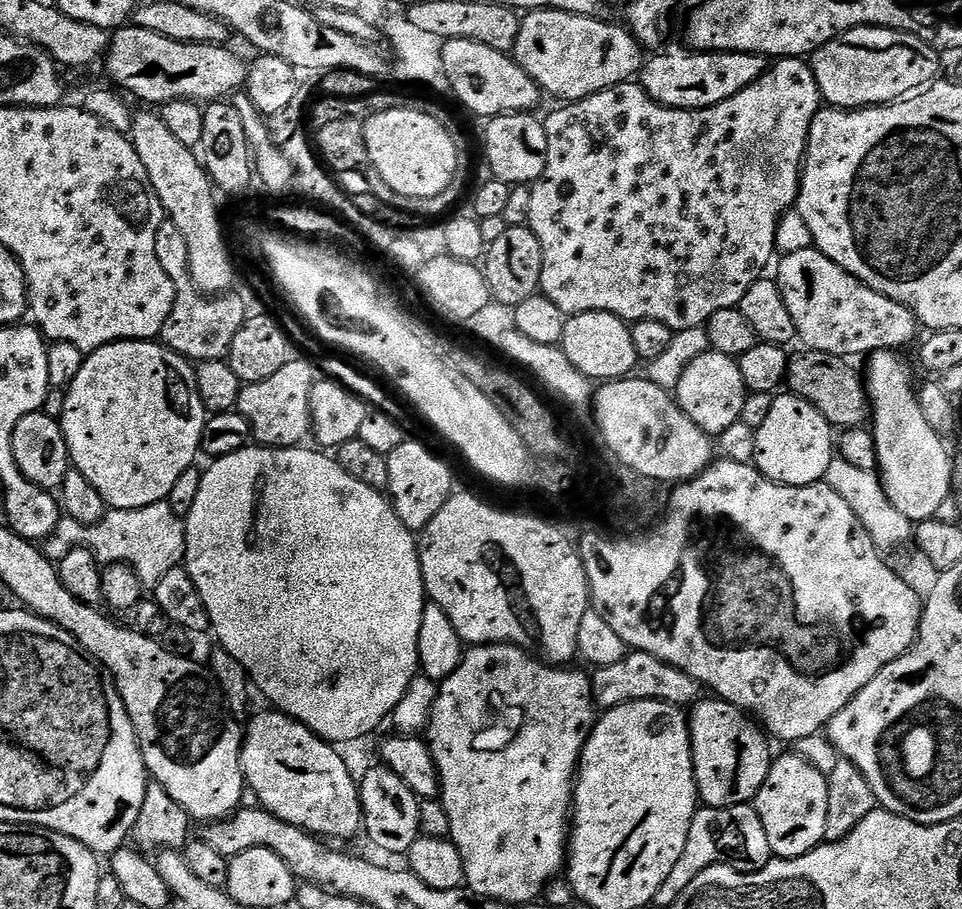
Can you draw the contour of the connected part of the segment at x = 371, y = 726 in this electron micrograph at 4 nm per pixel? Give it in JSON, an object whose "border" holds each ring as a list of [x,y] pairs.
{"border":[[[249,446],[238,450],[234,454],[226,454],[222,458],[212,460],[209,463],[209,468],[205,467],[203,469],[200,485],[198,486],[198,498],[194,498],[194,506],[190,506],[190,514],[184,520],[185,554],[182,564],[183,567],[188,569],[194,586],[198,586],[198,594],[202,594],[202,602],[206,606],[211,631],[213,633],[216,631],[216,636],[220,639],[218,641],[219,647],[225,648],[234,658],[238,658],[238,662],[242,662],[242,666],[247,670],[255,691],[257,688],[272,703],[269,705],[273,709],[294,717],[299,724],[304,724],[309,728],[315,736],[321,736],[323,740],[328,741],[333,746],[341,746],[340,744],[352,744],[355,740],[360,740],[363,736],[370,735],[383,720],[385,723],[391,717],[394,706],[398,706],[398,702],[402,702],[402,694],[406,694],[406,686],[410,686],[410,682],[418,675],[420,667],[418,630],[422,630],[422,610],[426,603],[426,593],[424,591],[422,570],[420,569],[420,549],[417,537],[404,525],[402,518],[398,518],[398,514],[392,509],[391,499],[384,492],[379,492],[362,482],[358,482],[358,478],[350,478],[350,474],[346,474],[346,470],[342,470],[342,466],[331,455],[325,454],[315,447],[312,447],[313,449],[308,447],[265,448],[263,446]]]}

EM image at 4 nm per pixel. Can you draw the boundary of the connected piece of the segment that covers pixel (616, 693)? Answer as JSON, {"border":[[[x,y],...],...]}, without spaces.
{"border":[[[635,650],[629,651],[628,655],[622,658],[622,662],[613,662],[610,666],[595,669],[590,679],[592,698],[596,701],[597,709],[600,710],[622,706],[626,702],[642,702],[643,700],[666,702],[688,710],[702,696],[702,685],[694,678],[690,678],[690,674],[654,658],[654,654]]]}

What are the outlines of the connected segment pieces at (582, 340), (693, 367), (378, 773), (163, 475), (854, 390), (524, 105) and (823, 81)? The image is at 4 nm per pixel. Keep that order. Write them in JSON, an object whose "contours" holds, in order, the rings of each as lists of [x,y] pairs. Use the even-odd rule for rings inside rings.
{"contours":[[[[579,312],[576,316],[569,316],[558,346],[566,358],[570,358],[570,366],[593,382],[622,380],[631,377],[635,373],[632,371],[638,367],[629,321],[609,312]]],[[[714,351],[703,352],[682,374],[678,386],[674,390],[674,399],[694,422],[694,426],[701,428],[713,438],[719,438],[723,432],[740,424],[742,406],[746,406],[750,393],[746,382],[742,382],[742,370],[733,357],[718,354]]],[[[377,766],[365,774],[364,780],[359,781],[360,811],[362,813],[362,828],[368,836],[384,852],[400,852],[407,854],[410,846],[419,840],[420,831],[420,797],[402,782],[394,770]]],[[[119,340],[113,344],[102,346],[96,352],[89,352],[84,357],[82,370],[78,370],[78,378],[69,384],[64,394],[64,414],[60,417],[60,427],[64,429],[66,446],[68,447],[68,459],[71,467],[75,471],[88,479],[90,486],[102,494],[105,505],[109,509],[120,509],[122,511],[132,511],[135,508],[148,507],[154,503],[167,501],[170,489],[174,487],[174,482],[186,470],[197,463],[196,456],[201,455],[200,439],[202,438],[202,426],[206,419],[206,409],[202,398],[198,394],[196,385],[196,370],[183,356],[172,352],[164,347],[163,343],[150,340]]],[[[800,350],[800,353],[797,356],[793,355],[788,362],[787,391],[793,396],[810,402],[810,406],[814,406],[814,410],[818,410],[818,414],[822,414],[822,418],[826,418],[829,424],[837,429],[861,427],[870,416],[869,398],[865,391],[865,381],[862,379],[861,373],[859,376],[848,364],[851,363],[842,356],[826,354],[825,352]]],[[[446,40],[440,64],[443,68],[443,79],[452,87],[457,102],[476,116],[491,118],[506,116],[510,112],[531,113],[532,107],[542,97],[542,89],[509,53],[490,50],[490,46],[482,46],[482,42]]],[[[855,28],[813,52],[810,63],[821,97],[833,108],[855,110],[875,108],[877,104],[893,104],[895,100],[903,100],[909,94],[931,85],[937,79],[936,71],[940,68],[940,60],[936,56],[939,56],[937,49],[909,32],[899,32],[893,28]]]]}

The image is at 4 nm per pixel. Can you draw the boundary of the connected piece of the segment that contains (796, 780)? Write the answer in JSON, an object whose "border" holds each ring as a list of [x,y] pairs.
{"border":[[[777,755],[773,759],[772,769],[766,774],[766,782],[762,782],[754,801],[773,857],[782,860],[805,856],[819,844],[825,843],[826,806],[830,806],[828,777],[814,770],[814,766],[810,766],[810,762],[803,760],[800,755],[791,755]]]}

